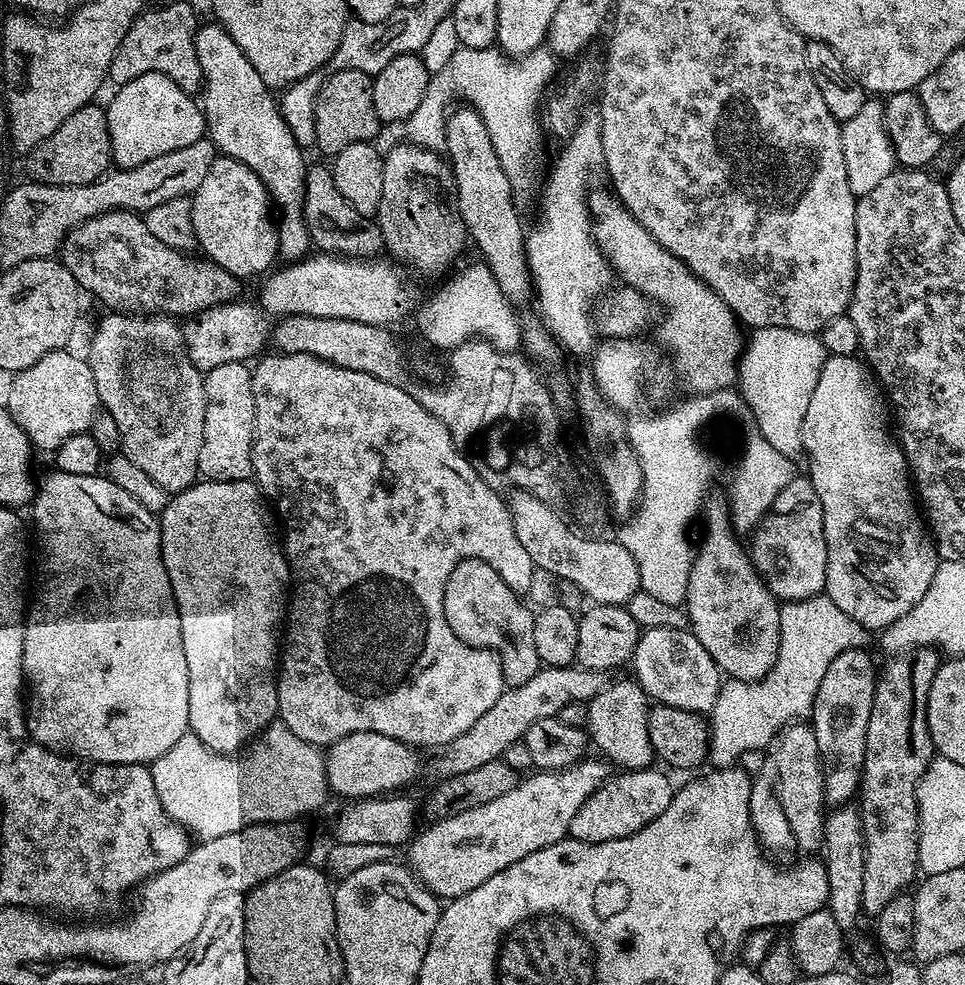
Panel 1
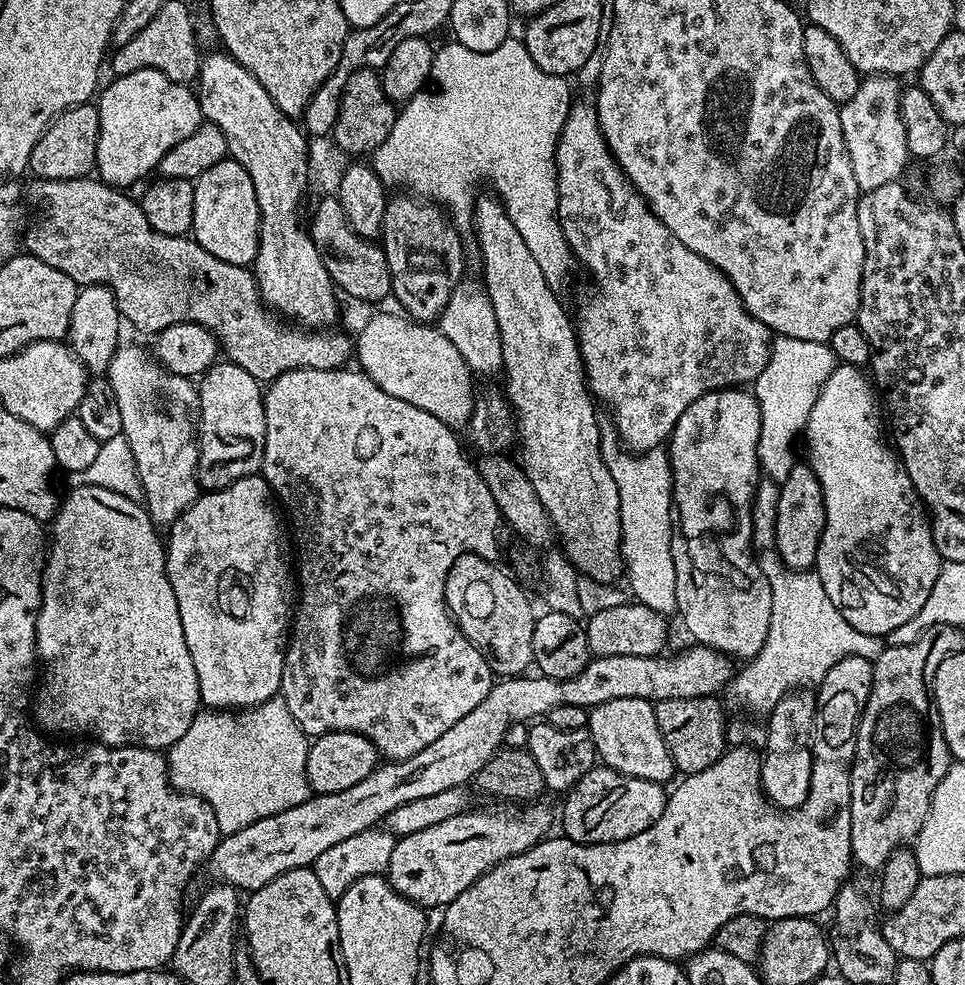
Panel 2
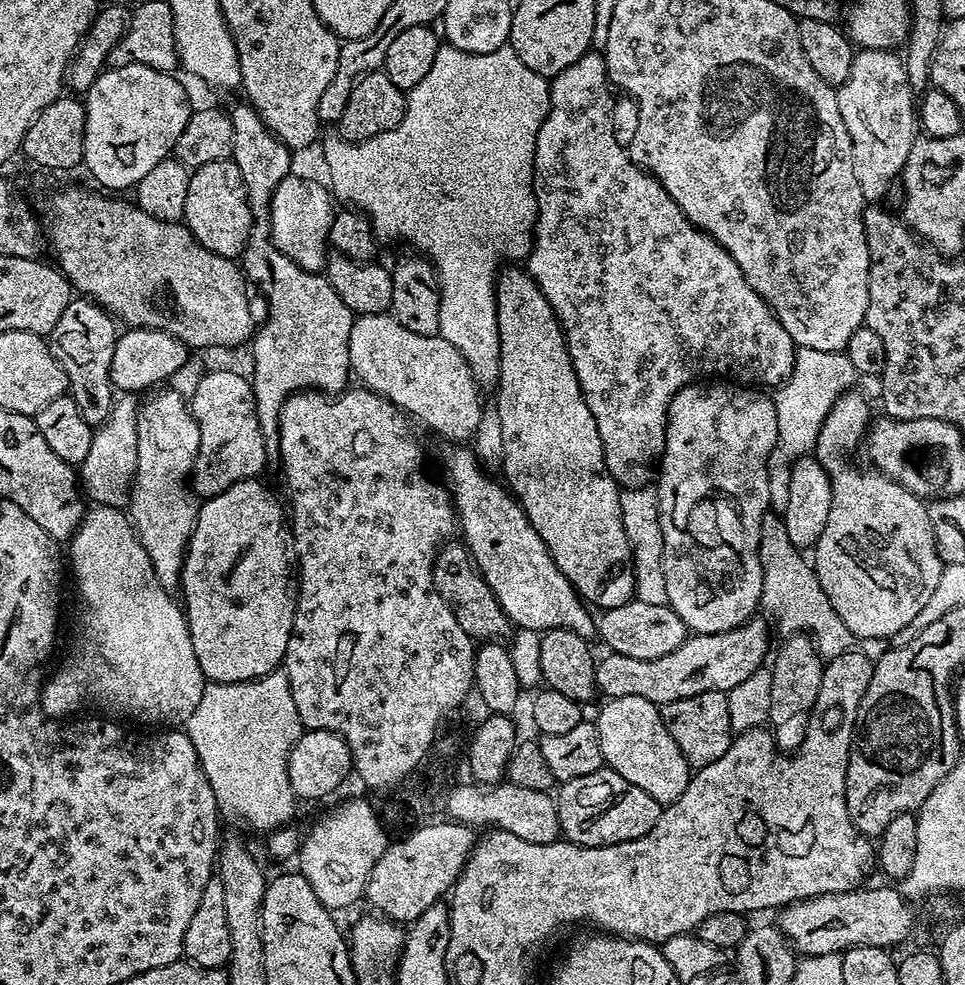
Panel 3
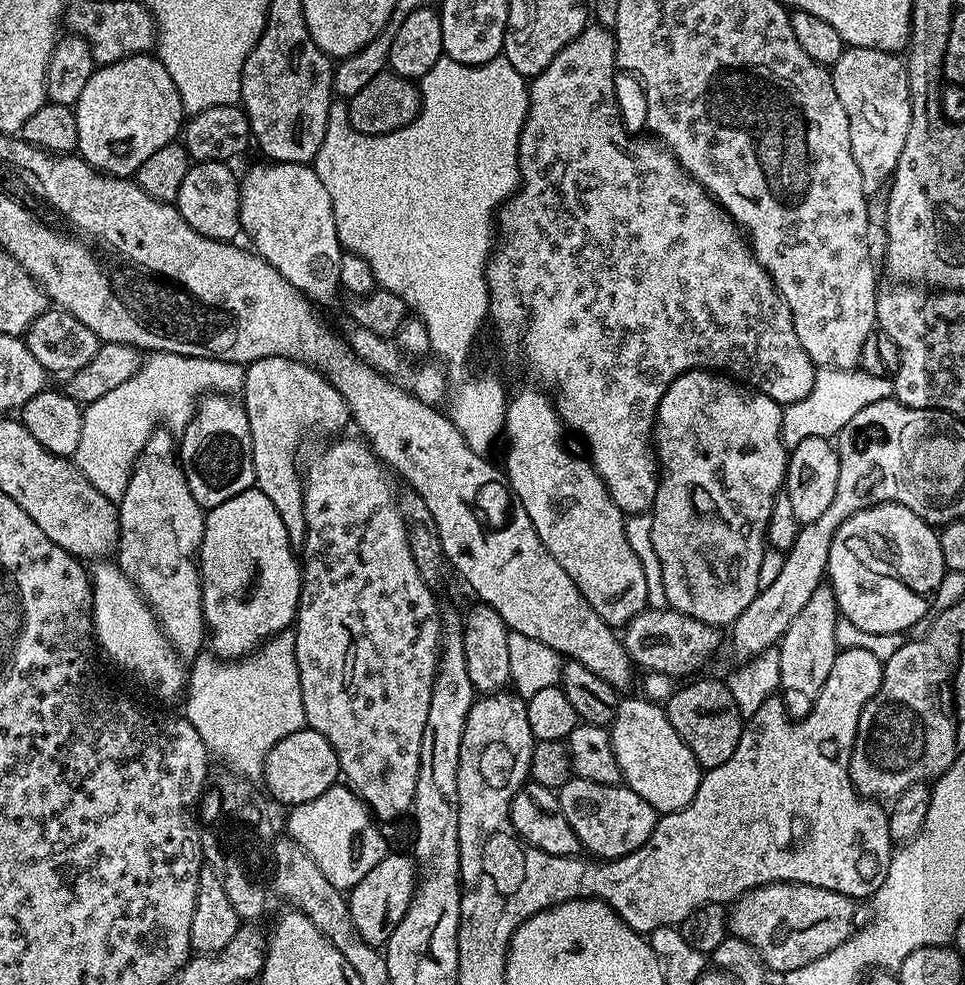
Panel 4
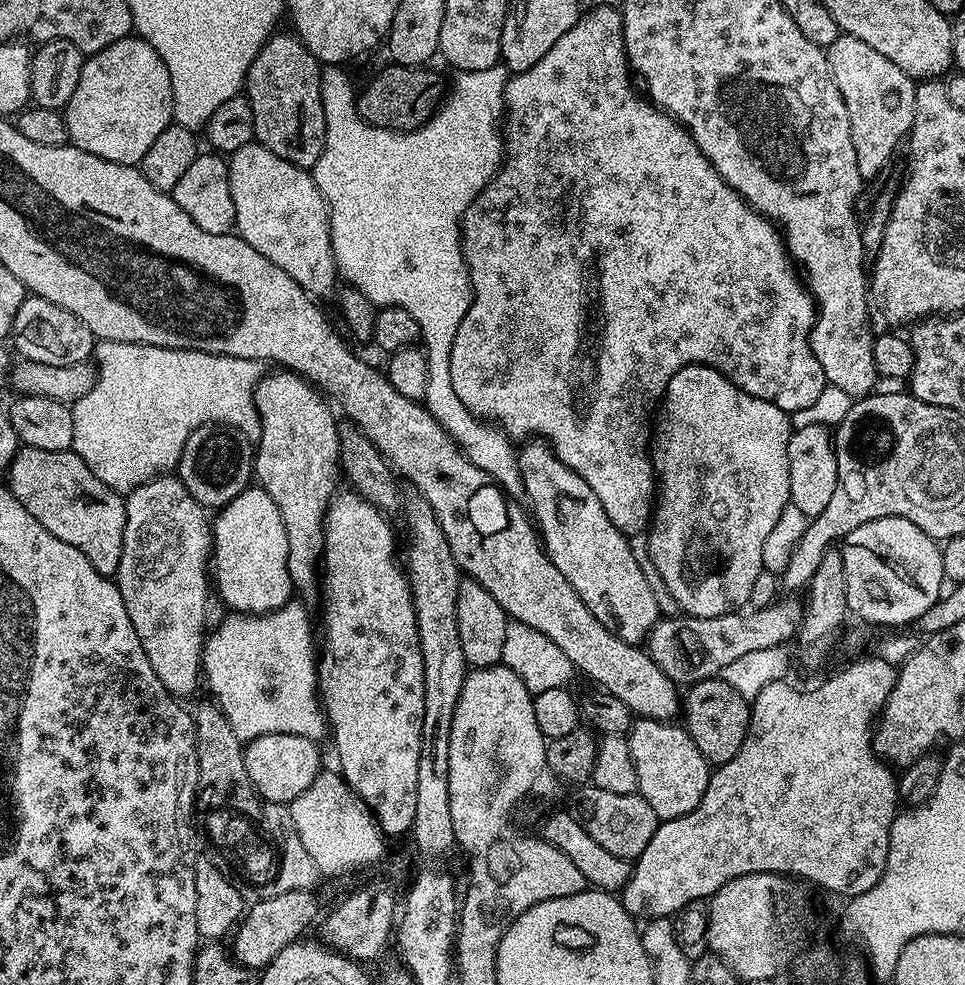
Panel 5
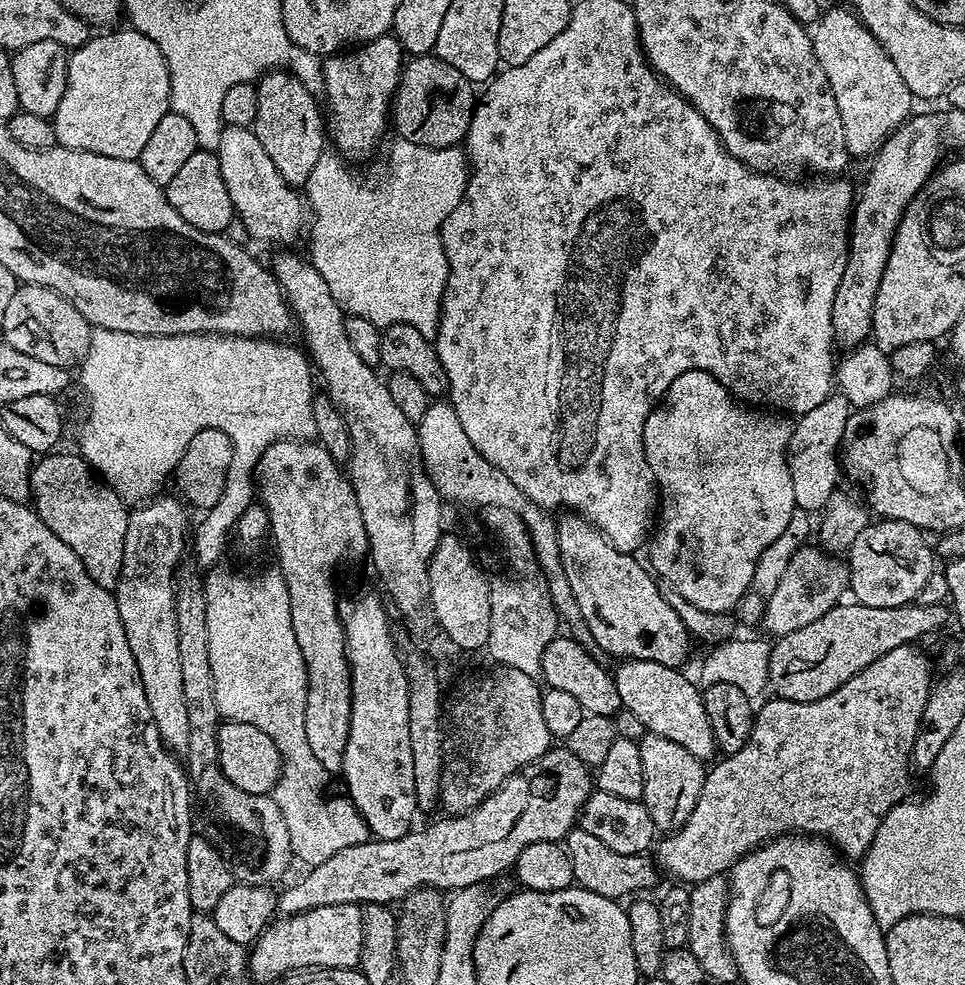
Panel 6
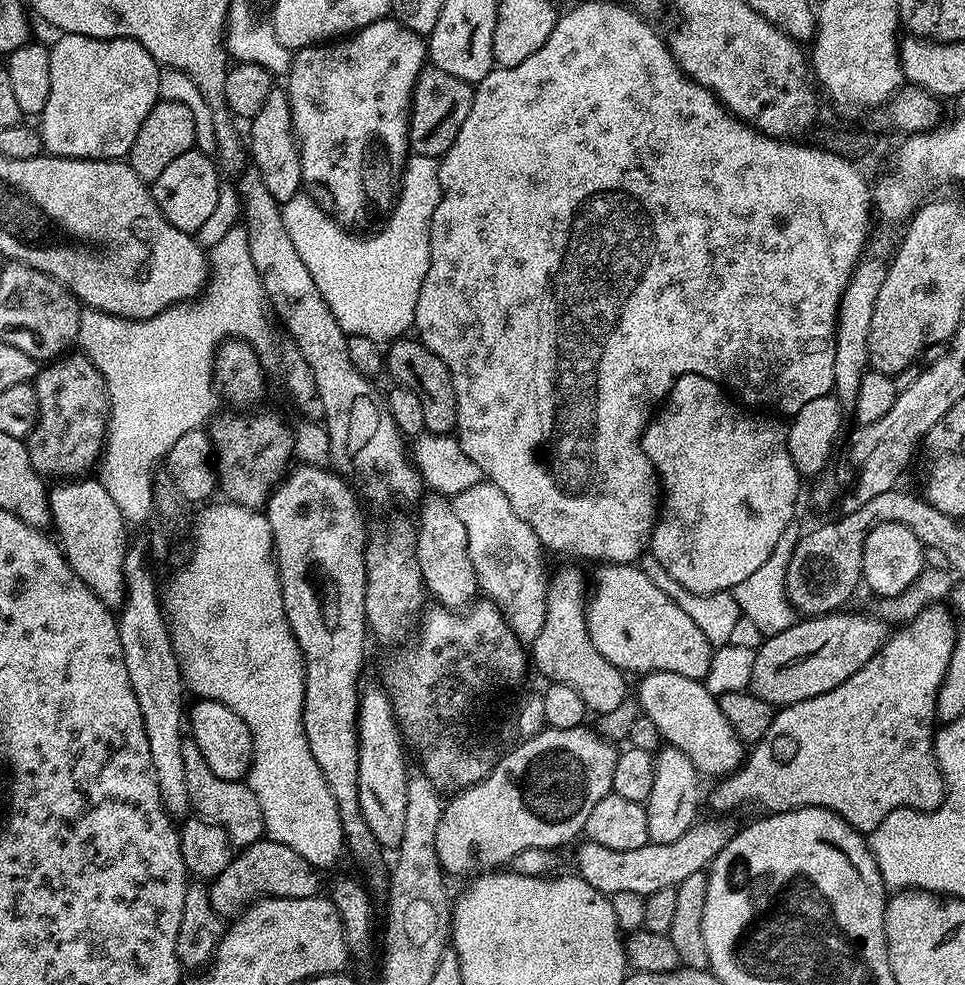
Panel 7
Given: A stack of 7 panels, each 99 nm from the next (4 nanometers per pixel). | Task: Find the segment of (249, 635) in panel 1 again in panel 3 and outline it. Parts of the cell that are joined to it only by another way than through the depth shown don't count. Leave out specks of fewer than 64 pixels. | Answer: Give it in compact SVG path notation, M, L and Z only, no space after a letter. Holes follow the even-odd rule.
M253 478L250 480L243 480L242 482L238 482L234 486L230 486L230 490L226 490L222 494L218 494L217 496L207 497L199 505L198 511L196 513L196 525L194 526L194 530L192 531L192 536L188 540L188 549L184 551L184 565L182 566L182 570L180 571L180 586L179 591L181 593L184 592L184 600L182 599L182 607L188 617L188 629L190 630L190 642L194 642L194 658L198 658L198 666L202 670L202 674L204 675L205 681L211 682L213 684L237 684L238 682L246 682L247 680L256 680L260 676L265 676L266 674L270 674L271 672L277 671L283 665L284 655L286 654L286 646L290 642L290 638L292 637L292 627L294 626L294 614L296 613L296 594L298 591L298 580L294 575L294 561L296 559L296 546L292 542L292 533L290 531L289 521L286 519L285 509L282 507L280 509L280 504L275 500L274 497L268 493L268 488L264 484L259 484L259 479Z

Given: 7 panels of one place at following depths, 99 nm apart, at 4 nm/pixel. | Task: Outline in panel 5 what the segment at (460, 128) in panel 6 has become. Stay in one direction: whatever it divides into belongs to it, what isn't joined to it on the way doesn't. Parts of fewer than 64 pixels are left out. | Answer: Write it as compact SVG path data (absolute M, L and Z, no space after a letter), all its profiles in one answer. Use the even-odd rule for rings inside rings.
M395 62L389 63L389 65L389 68L382 69L361 92L359 89L356 96L356 109L365 122L376 128L389 128L395 132L413 132L415 128L421 128L436 113L446 92L445 85L440 85L440 76L436 72L431 72L431 67Z

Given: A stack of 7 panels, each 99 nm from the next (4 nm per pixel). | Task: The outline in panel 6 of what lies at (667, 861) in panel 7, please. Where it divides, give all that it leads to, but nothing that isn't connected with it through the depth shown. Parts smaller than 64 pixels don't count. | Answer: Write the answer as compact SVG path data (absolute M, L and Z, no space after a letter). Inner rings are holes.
M579 826L568 833L566 851L572 867L573 881L594 894L602 894L611 900L620 900L625 898L624 896L631 897L633 894L643 893L640 892L643 888L652 888L656 884L658 868L651 855L618 854L618 850L610 850L610 846L598 842L594 834L586 834L586 830Z

